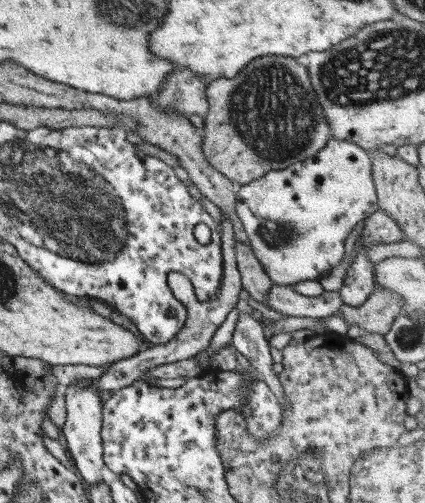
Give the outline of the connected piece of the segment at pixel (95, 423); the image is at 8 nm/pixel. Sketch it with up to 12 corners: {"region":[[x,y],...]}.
{"region":[[64,388],[62,443],[86,487],[103,482],[102,397]]}

